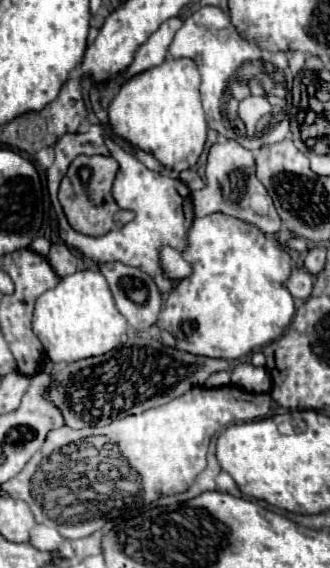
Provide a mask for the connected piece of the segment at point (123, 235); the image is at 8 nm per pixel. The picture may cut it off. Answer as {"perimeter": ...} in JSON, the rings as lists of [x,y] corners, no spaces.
{"perimeter":[[[117,147],[115,157],[119,163],[119,171],[113,183],[113,199],[121,209],[133,211],[135,219],[127,223],[125,227],[113,229],[103,237],[89,237],[77,233],[65,217],[59,219],[59,233],[61,239],[79,249],[87,259],[91,259],[95,265],[111,263],[111,261],[121,261],[125,265],[133,265],[145,273],[149,273],[157,287],[167,295],[173,287],[173,279],[169,279],[163,273],[159,251],[161,247],[173,247],[177,251],[183,251],[187,247],[187,231],[193,223],[193,203],[189,199],[189,193],[185,193],[185,185],[177,179],[163,177],[155,171],[149,171],[141,161],[137,161],[133,155],[125,153],[121,147]]]}

